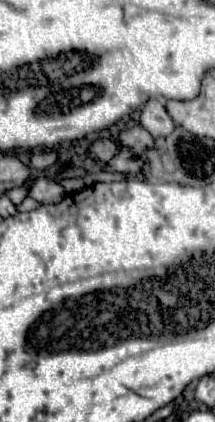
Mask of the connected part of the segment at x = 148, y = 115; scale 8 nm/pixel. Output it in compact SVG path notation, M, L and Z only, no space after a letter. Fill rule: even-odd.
M149 99L143 109L141 109L141 125L153 135L169 135L175 129L173 119L165 111L165 101L163 99Z

